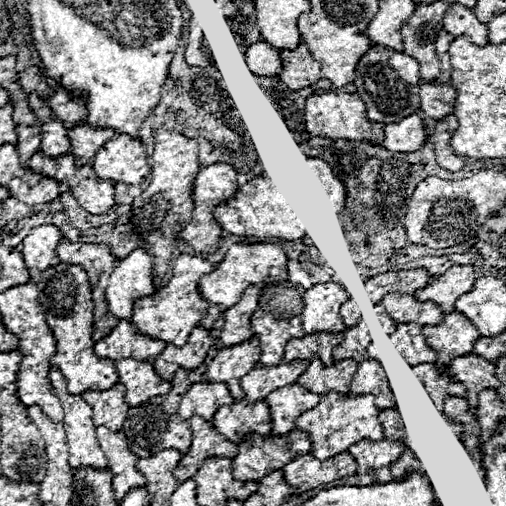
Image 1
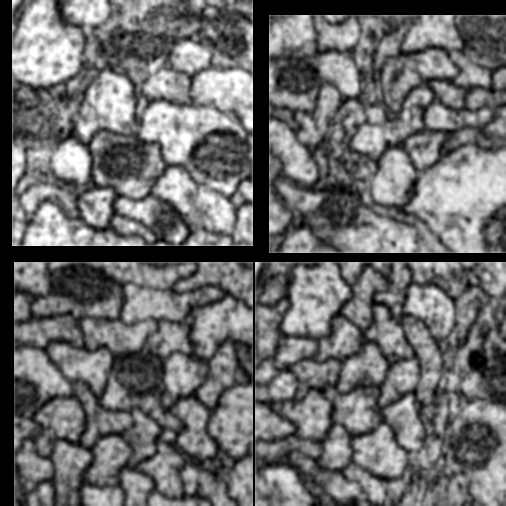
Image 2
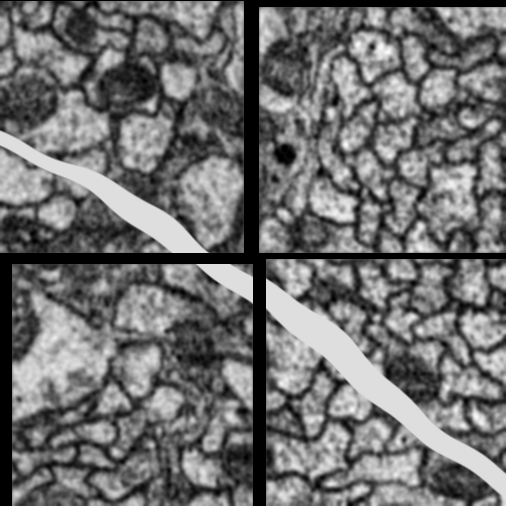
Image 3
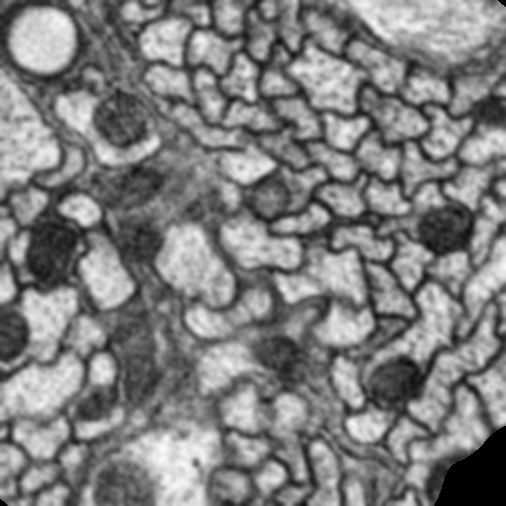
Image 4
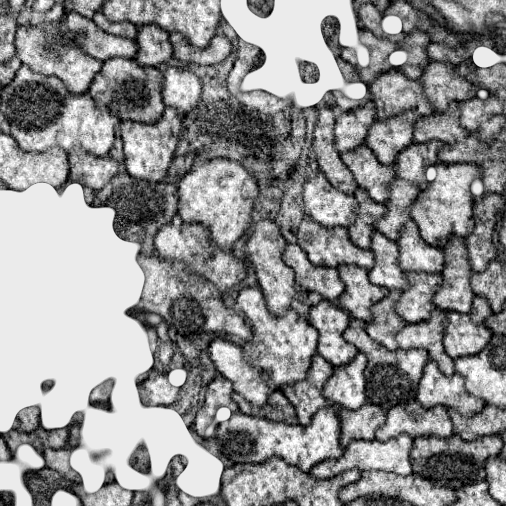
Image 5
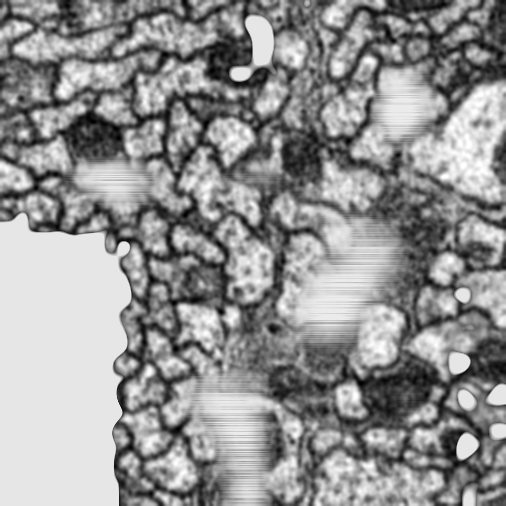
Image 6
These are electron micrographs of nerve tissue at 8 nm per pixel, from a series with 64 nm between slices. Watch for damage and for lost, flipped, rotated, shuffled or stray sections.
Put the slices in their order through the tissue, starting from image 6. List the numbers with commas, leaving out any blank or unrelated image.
6, 4, 1, 3, 2, 5

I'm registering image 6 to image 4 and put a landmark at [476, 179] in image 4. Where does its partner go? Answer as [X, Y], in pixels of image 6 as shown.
[40, 155]

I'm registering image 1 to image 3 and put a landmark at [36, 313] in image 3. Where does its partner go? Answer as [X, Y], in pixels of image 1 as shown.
[156, 54]

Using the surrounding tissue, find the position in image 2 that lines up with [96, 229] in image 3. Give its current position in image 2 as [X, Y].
[151, 37]

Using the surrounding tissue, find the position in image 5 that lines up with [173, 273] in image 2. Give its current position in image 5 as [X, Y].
[363, 487]

